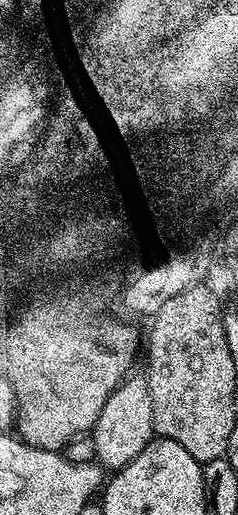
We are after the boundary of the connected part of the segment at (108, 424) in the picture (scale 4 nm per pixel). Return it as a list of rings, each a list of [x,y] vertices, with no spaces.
[[[127,377],[108,396],[96,420],[92,437],[96,444],[96,459],[107,471],[117,472],[127,466],[155,437],[152,418],[152,394],[145,377]]]

